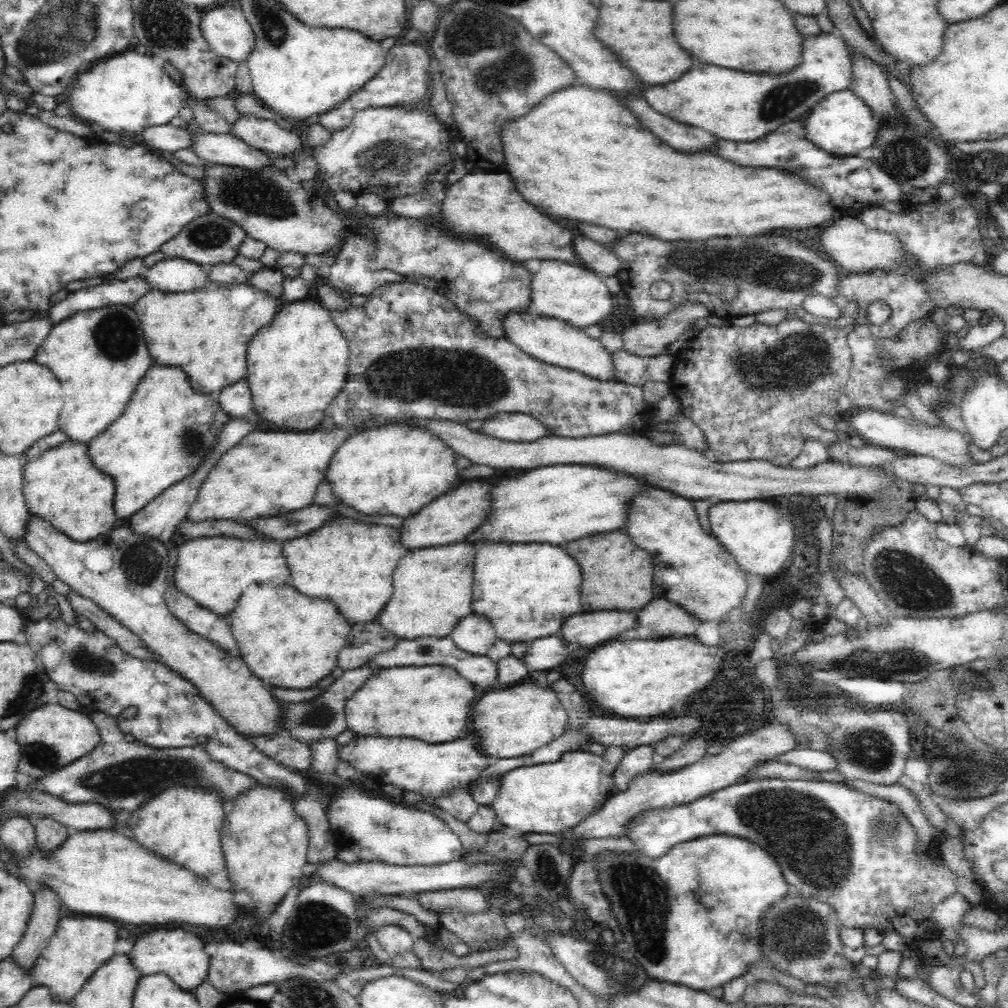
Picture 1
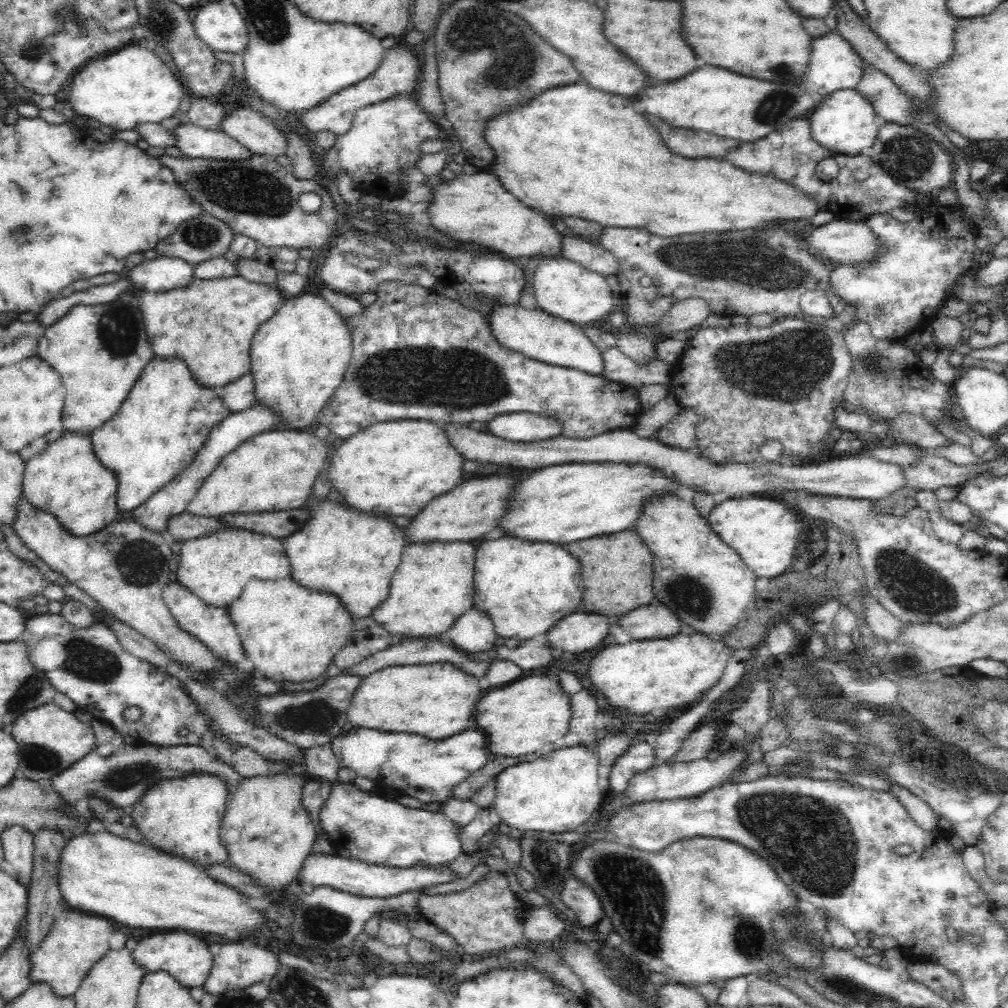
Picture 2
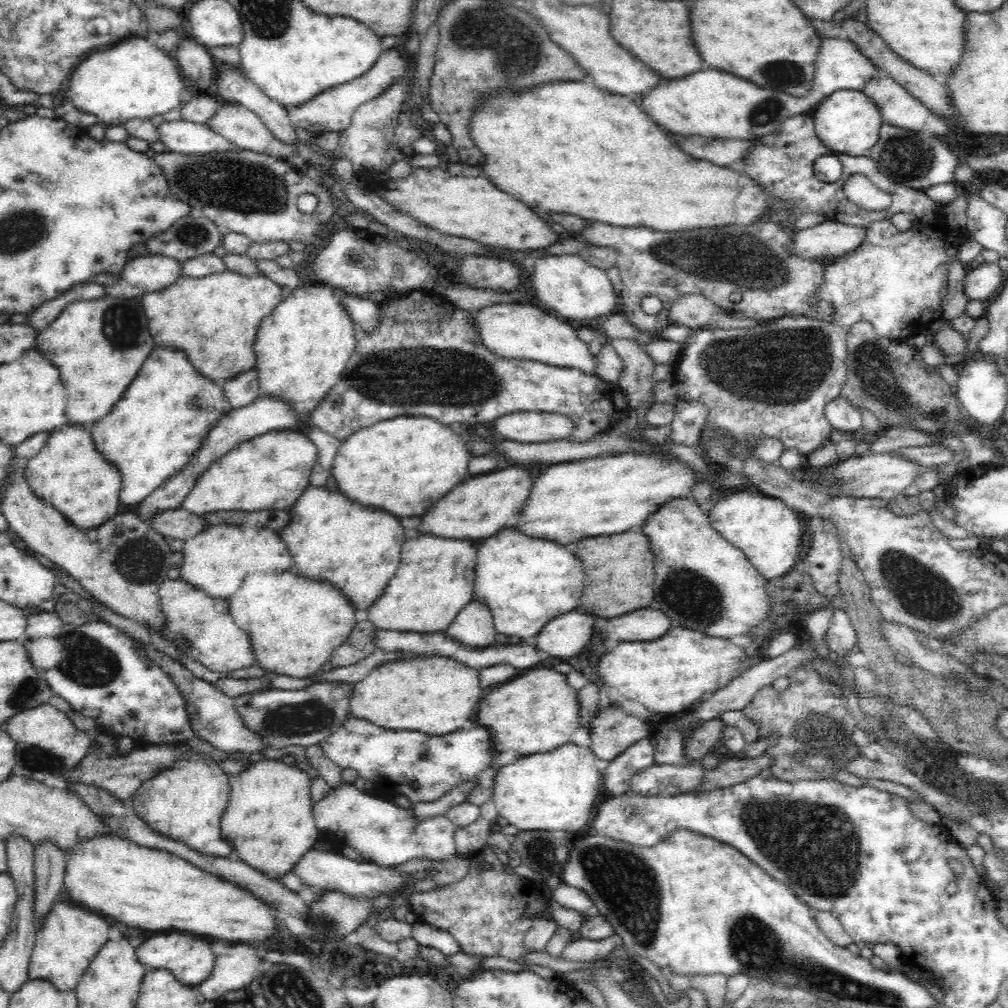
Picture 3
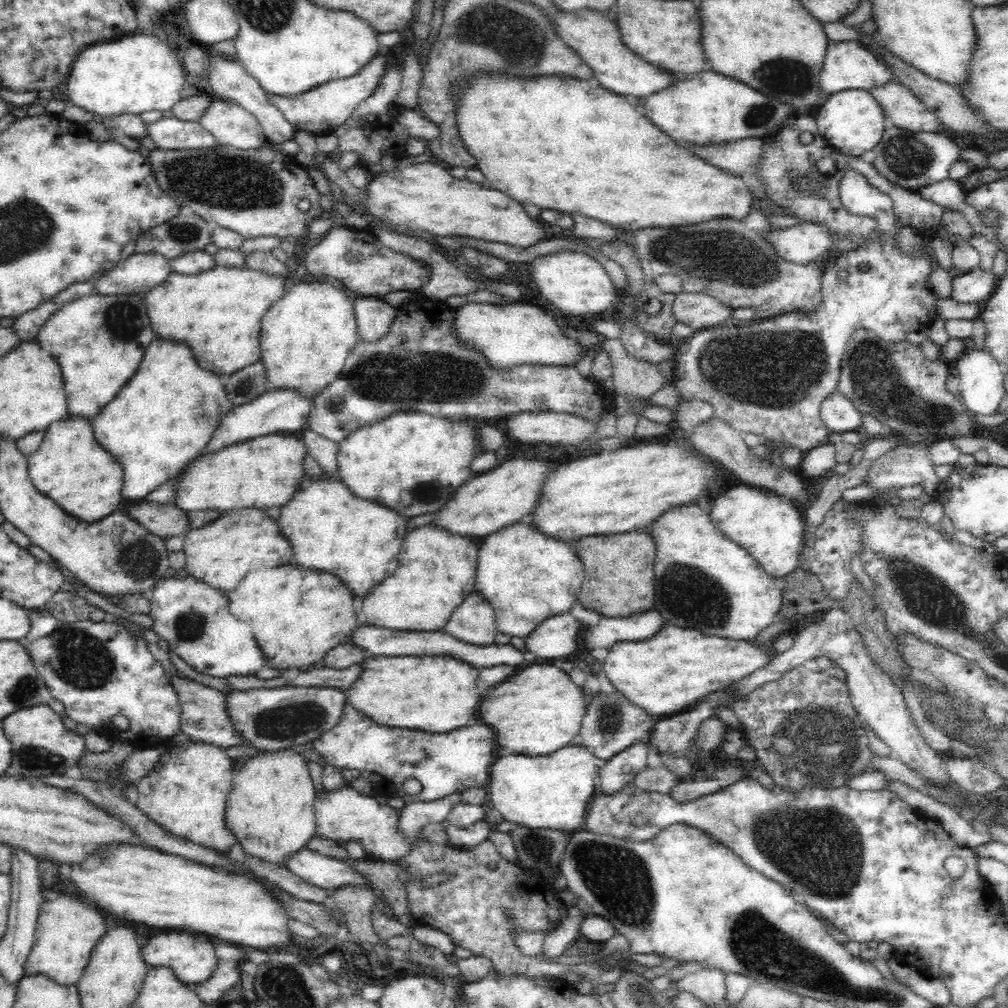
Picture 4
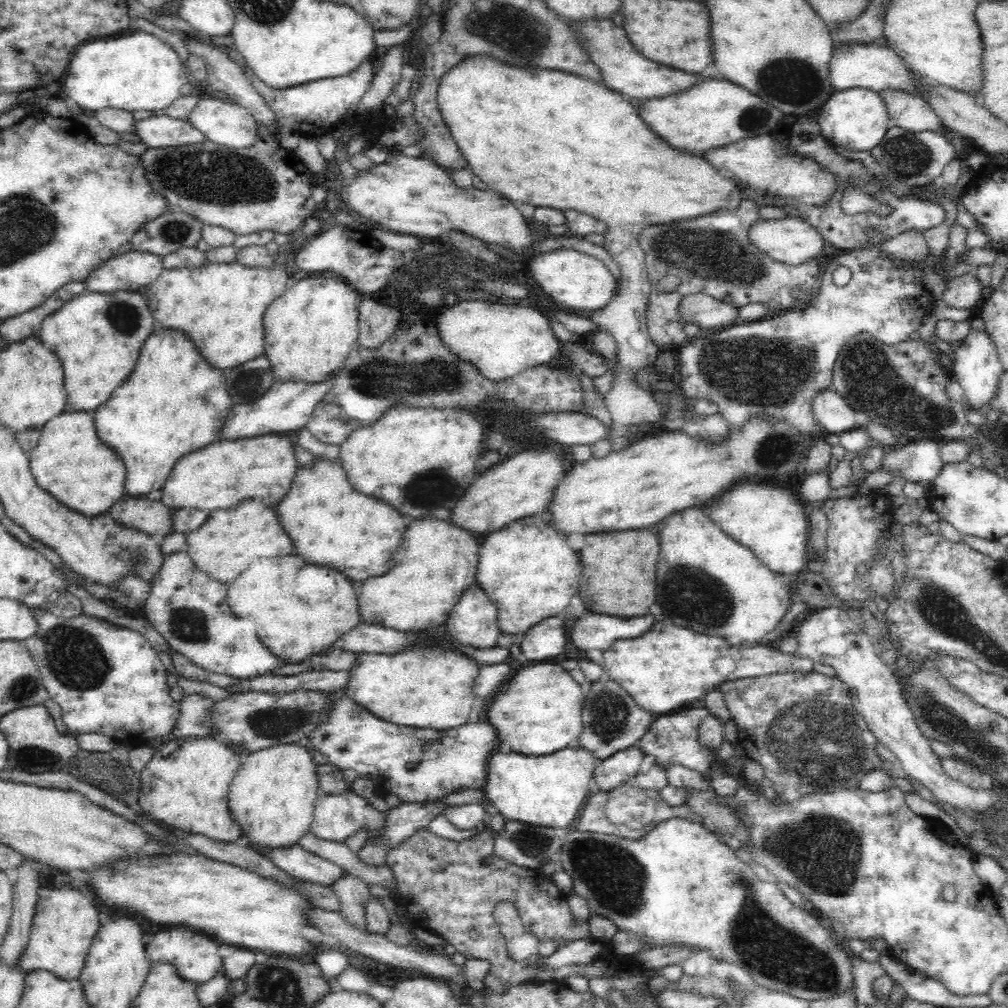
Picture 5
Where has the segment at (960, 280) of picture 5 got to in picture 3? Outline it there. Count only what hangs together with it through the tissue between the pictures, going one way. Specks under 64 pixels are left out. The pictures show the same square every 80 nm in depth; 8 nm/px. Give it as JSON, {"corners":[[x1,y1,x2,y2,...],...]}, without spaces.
{"corners":[[997,262,982,263,964,276,962,291,968,300,983,301,1002,286,1006,276,1007,273,1000,269]]}

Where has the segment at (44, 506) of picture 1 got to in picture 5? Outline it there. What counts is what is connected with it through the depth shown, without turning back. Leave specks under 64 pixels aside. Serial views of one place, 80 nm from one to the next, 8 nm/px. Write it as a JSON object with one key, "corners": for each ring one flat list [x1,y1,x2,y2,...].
{"corners":[[67,409,62,414,48,420,41,427,41,431,42,434,38,438,38,445,27,453,32,474,40,488,47,490,68,508,86,516,104,514,114,502,118,502,124,496,127,468,122,457,100,440,96,432,92,412]]}

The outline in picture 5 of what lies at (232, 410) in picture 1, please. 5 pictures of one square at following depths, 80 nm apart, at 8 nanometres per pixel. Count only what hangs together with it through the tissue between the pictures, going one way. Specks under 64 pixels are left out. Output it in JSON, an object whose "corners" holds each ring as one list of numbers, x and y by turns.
{"corners":[[262,354,246,364,225,368,228,392,234,404,251,403,254,398,262,396,274,384,274,371,270,359]]}

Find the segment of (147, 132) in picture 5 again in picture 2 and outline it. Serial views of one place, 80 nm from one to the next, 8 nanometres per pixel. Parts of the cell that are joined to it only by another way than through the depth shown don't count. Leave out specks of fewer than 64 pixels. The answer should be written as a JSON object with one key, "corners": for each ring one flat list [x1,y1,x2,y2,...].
{"corners":[[191,123,178,124,168,129,174,135,174,146,184,157,216,160,250,158,251,152,248,149,220,130,202,128]]}

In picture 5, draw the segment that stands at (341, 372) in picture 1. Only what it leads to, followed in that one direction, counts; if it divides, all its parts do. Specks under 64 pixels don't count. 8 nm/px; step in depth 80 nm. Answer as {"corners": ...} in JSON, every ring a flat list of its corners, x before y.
{"corners":[[310,274,308,277,288,284,287,289,270,302,265,311,264,335,266,357,270,359,274,377,280,382,304,381,323,382,333,371,345,362,351,350,357,346,360,314,356,304,361,294,338,278]]}

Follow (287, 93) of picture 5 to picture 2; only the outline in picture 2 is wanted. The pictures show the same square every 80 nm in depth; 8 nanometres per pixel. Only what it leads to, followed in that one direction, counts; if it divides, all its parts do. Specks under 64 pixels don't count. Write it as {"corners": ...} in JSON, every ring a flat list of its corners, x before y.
{"corners":[[407,45,385,49,382,62,370,76,366,76,364,80,358,80,358,83,348,88,342,88,340,92,334,92,328,100,320,102,314,108,308,108,302,113,294,113,294,118,305,128,306,132,330,131,336,135,346,134,352,126,358,108,374,104,378,100,388,100,390,96,396,96,396,94,415,97,413,92,416,92,416,84,419,84,421,78,421,65,418,60,420,60,418,52,414,52,414,48]]}

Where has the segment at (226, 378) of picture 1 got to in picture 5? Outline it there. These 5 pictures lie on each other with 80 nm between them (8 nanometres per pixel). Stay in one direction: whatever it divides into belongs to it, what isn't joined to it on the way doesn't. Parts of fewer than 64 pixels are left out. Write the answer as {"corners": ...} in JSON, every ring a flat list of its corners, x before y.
{"corners":[[204,260,204,264,196,268,163,269,160,276,143,291,156,326,184,331,212,366,232,369,265,353,265,311,272,300,282,296,288,283,289,276,284,266,275,263,272,266,243,266,236,260,220,263]]}

